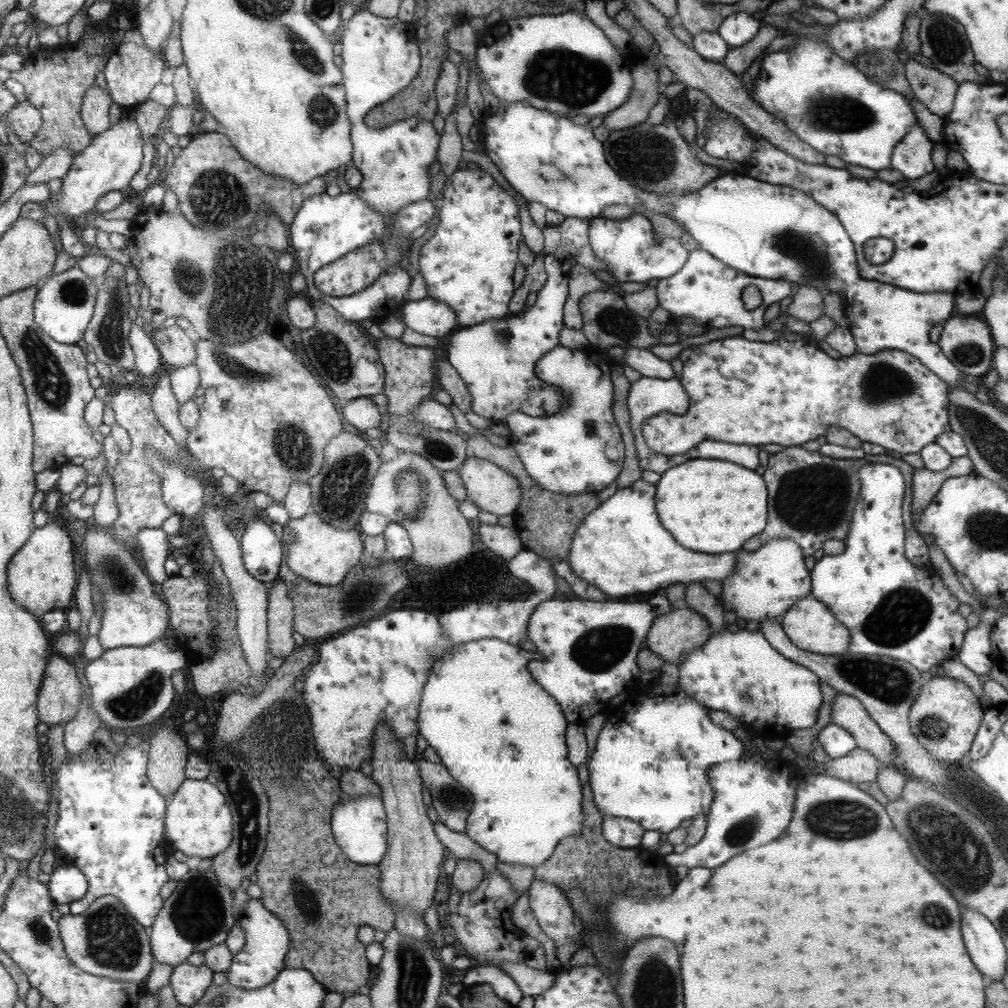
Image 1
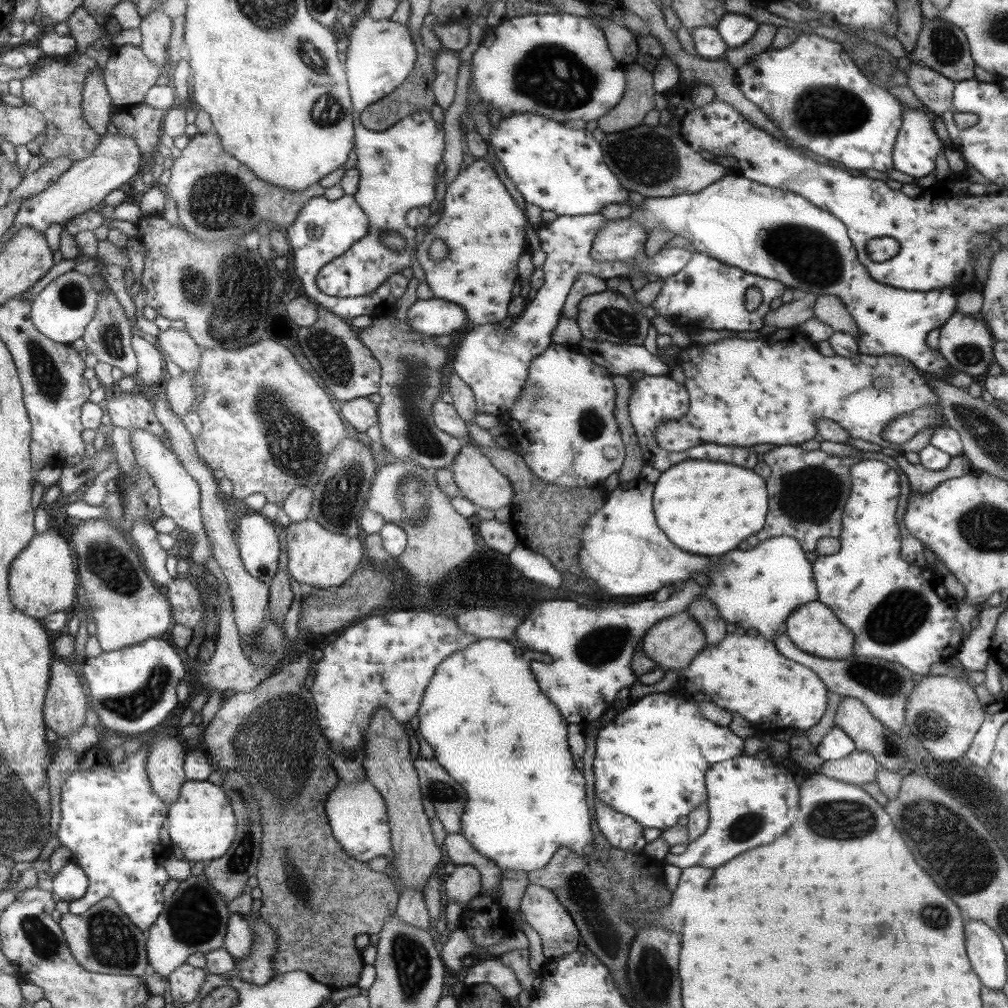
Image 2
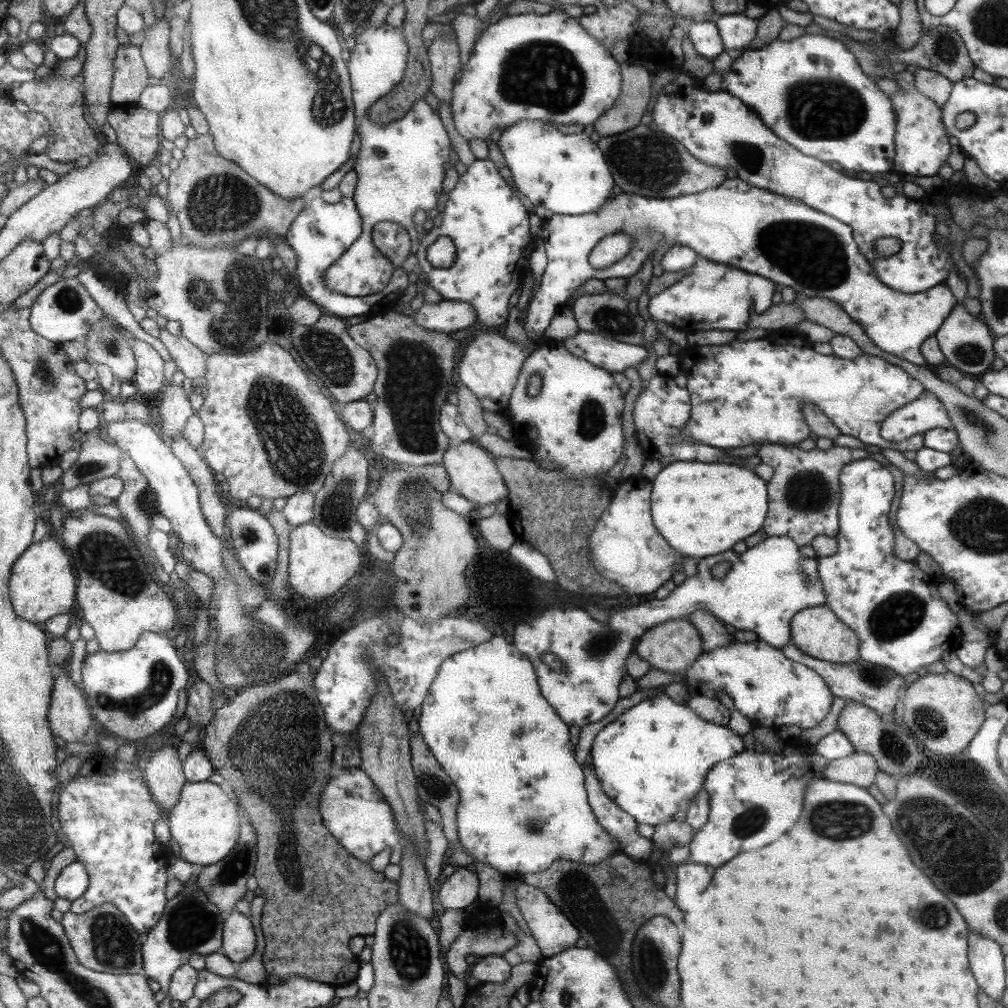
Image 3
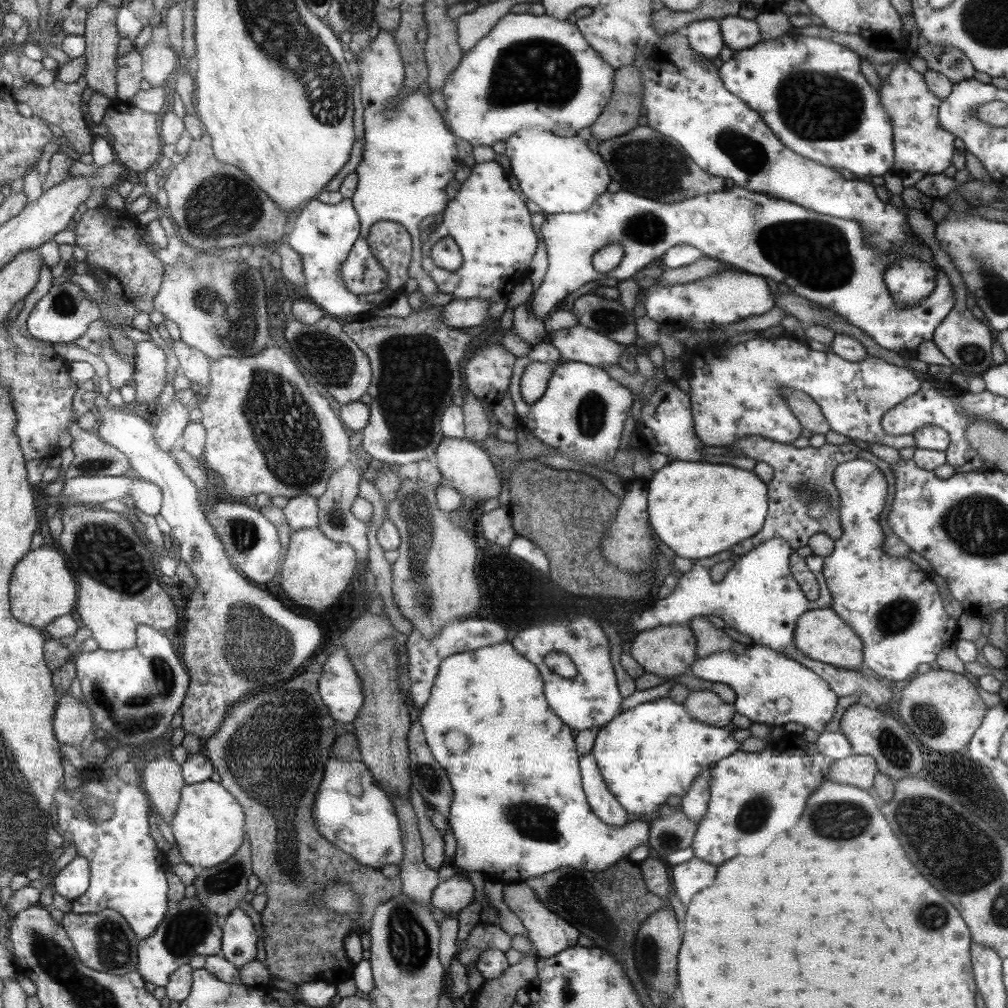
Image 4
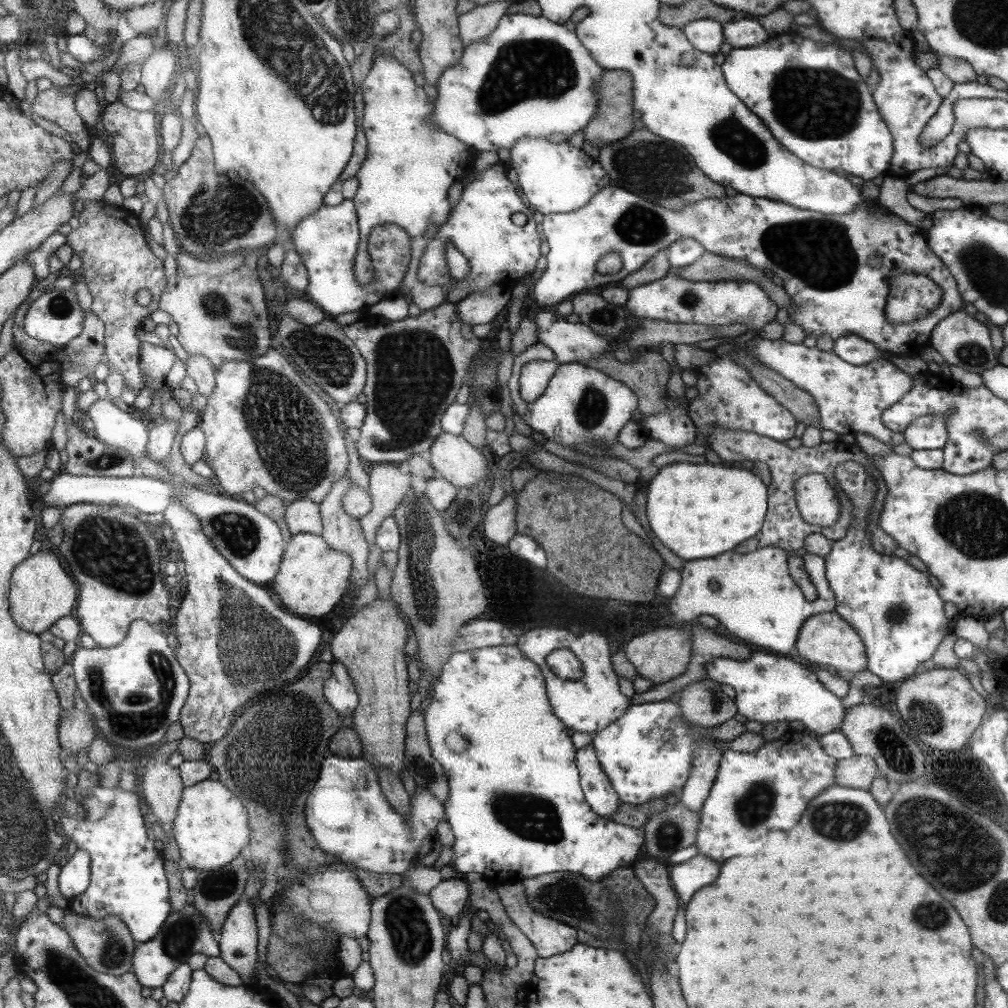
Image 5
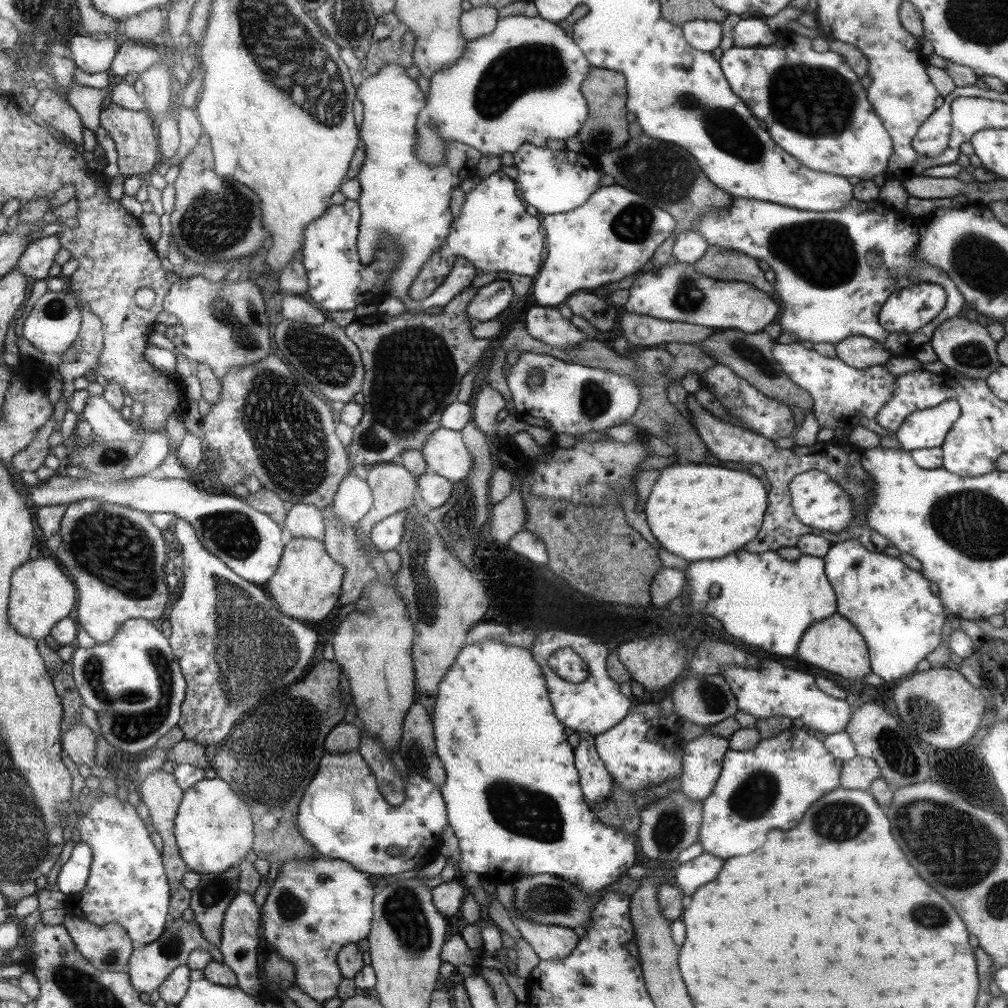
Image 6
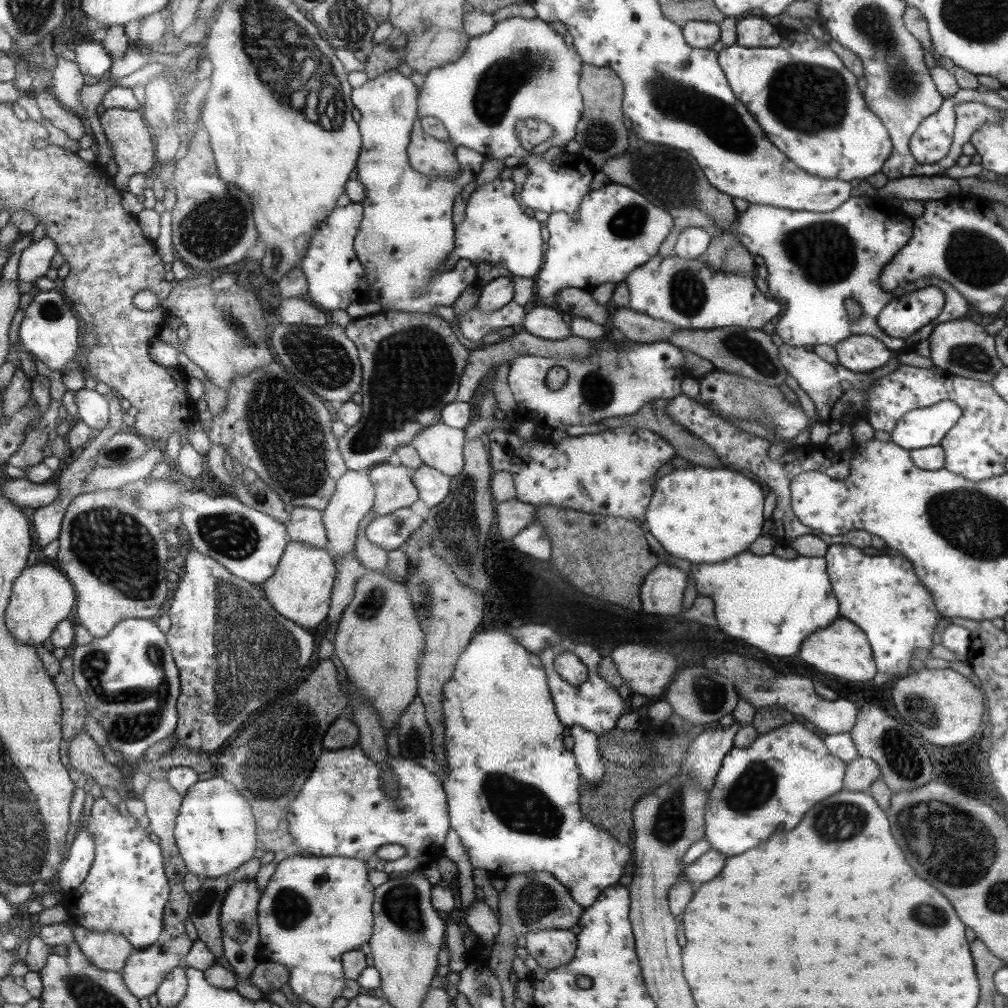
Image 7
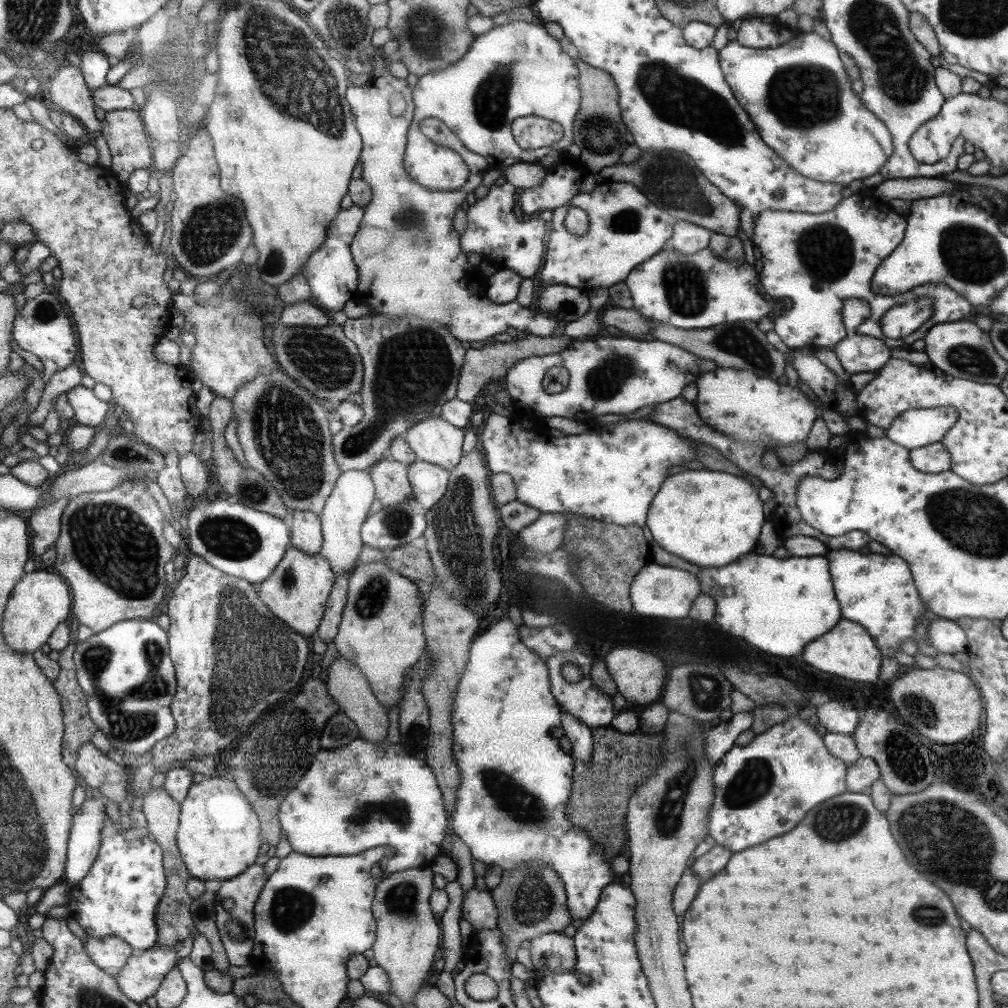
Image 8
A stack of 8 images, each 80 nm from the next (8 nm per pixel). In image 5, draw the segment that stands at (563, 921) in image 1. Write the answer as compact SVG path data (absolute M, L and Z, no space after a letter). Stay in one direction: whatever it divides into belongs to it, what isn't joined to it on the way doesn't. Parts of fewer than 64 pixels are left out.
M521 883L496 884L496 893L509 920L527 937L539 957L549 958L563 954L577 944L575 939L576 928L567 923L557 922L555 918L549 918L548 915L537 914L529 904L528 898L525 897L524 886Z

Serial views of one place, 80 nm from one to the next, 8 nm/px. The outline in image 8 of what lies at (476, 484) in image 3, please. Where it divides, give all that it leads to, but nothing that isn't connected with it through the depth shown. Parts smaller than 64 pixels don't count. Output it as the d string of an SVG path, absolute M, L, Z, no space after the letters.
M425 418L404 430L402 437L420 461L449 470L461 458L463 429L451 426L440 418Z

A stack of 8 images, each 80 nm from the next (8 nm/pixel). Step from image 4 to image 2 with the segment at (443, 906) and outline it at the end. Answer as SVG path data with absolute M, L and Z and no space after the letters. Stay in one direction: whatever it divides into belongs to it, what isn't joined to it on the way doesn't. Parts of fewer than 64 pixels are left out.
M456 865L450 874L443 876L443 894L448 904L467 906L480 891L480 874L472 866Z

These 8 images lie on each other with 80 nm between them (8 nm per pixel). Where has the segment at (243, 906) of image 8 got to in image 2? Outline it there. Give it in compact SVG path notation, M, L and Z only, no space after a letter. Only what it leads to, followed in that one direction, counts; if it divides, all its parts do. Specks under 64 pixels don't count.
M229 912L222 948L224 948L234 960L240 960L240 958L250 953L251 945L252 928L246 917L238 913Z

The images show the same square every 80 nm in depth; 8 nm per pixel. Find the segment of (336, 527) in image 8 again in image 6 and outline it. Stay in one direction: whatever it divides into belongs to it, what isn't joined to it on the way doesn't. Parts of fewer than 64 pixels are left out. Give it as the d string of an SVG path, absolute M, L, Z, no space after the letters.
M346 474L333 497L332 514L340 526L354 526L371 508L372 492L366 480L357 475Z

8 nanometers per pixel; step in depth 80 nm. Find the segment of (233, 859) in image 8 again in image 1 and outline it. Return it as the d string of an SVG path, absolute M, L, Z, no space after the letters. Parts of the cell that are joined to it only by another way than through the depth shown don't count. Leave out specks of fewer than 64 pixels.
M188 778L168 803L166 818L167 840L174 849L187 857L213 858L223 852L232 839L232 816L224 796L214 784Z

